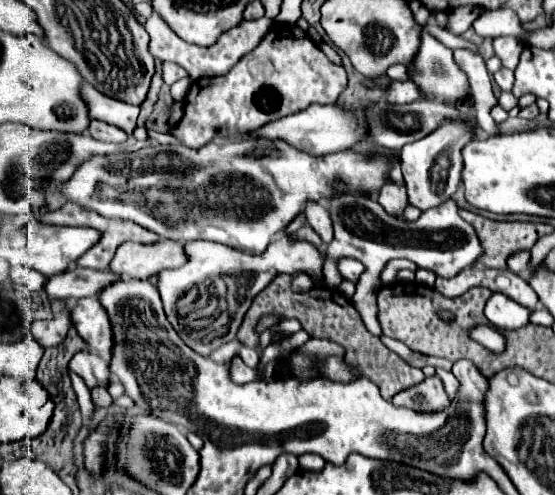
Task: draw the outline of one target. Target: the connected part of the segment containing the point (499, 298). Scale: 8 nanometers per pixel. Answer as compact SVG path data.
M492 293L492 297L486 303L484 314L498 329L520 329L528 325L530 317L530 311L526 307L518 305L502 293Z

